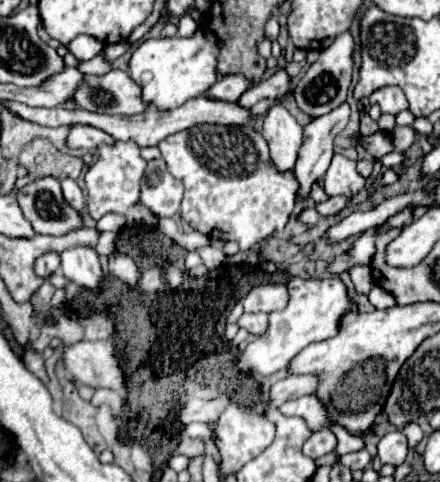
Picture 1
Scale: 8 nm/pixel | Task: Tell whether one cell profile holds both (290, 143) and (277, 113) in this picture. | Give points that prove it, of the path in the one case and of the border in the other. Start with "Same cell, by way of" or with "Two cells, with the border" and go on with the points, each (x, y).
Same cell, by way of (281, 128)

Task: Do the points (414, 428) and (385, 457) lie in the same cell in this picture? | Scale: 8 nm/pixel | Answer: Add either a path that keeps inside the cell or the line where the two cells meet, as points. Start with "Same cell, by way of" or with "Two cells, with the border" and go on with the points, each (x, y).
Two cells, with the border (401, 429), (402, 433), (407, 437), (409, 447)

